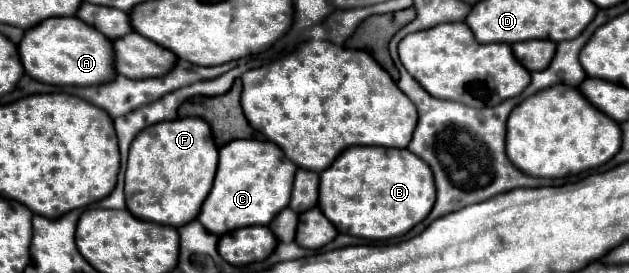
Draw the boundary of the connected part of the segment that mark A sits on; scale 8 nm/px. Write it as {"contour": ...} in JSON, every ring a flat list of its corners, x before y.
{"contour":[[48,18,40,22,36,28,30,28,22,42,18,44,20,60,26,70,26,74,38,82,52,84,52,86,88,86,88,84,104,84,104,80,110,80,112,74,118,76,118,72,112,72,112,42,104,40,96,28,88,28,82,20,72,18]]}

